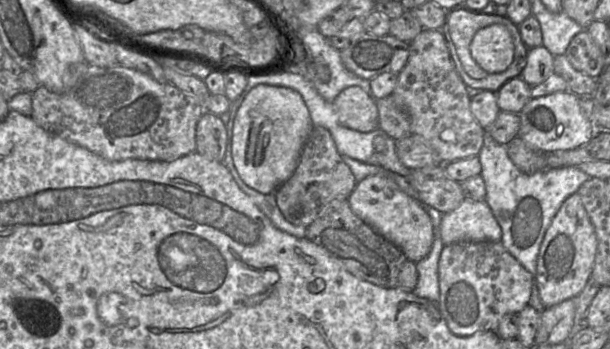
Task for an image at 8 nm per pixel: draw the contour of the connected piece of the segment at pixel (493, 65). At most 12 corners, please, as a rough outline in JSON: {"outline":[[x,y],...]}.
{"outline":[[502,24],[476,31],[470,53],[487,73],[505,71],[514,43]]}

